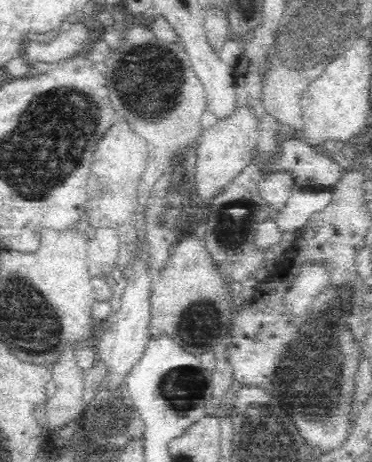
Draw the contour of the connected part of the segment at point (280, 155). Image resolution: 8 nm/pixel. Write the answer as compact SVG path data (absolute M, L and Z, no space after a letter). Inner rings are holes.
M285 133L276 135L277 144L273 151L273 156L265 163L260 165L262 177L274 173L285 173L291 177L292 187L299 186L300 188L315 188L324 187L331 188L336 184L342 173L341 166L331 158L329 153L320 146L314 146L310 142L304 140L304 137L290 136Z

